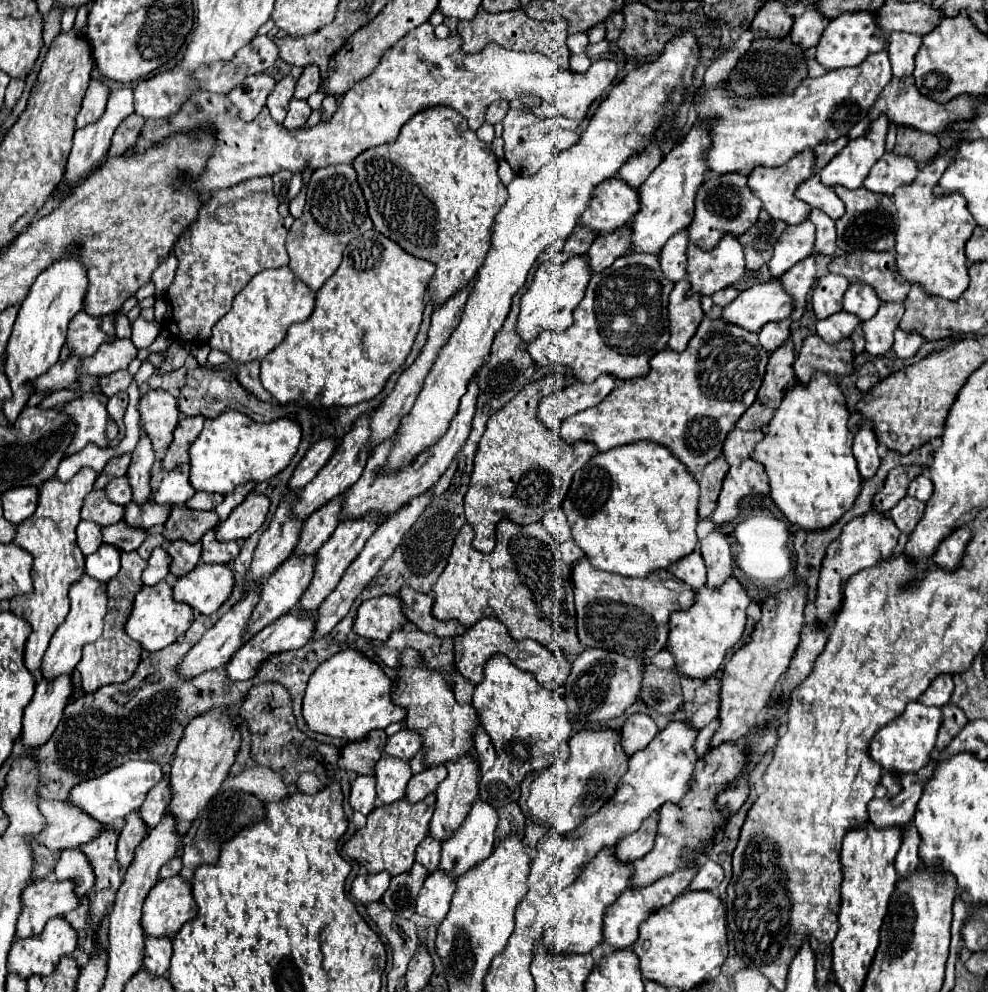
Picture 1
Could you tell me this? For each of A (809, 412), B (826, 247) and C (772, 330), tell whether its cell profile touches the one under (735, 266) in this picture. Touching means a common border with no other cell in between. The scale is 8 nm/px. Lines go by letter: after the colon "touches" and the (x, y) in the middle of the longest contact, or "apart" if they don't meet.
A: apart
B: apart
C: apart

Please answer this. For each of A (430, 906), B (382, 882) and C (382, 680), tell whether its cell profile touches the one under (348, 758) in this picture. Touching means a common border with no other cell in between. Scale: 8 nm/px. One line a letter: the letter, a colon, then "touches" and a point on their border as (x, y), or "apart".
A: apart
B: apart
C: touches (366, 735)

